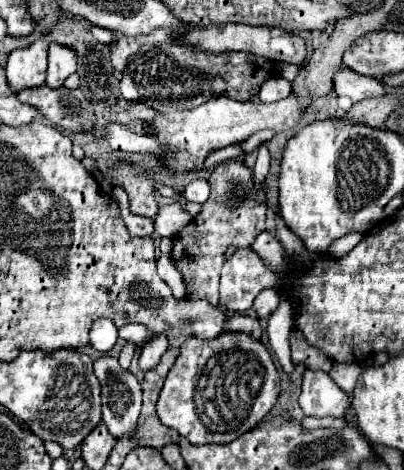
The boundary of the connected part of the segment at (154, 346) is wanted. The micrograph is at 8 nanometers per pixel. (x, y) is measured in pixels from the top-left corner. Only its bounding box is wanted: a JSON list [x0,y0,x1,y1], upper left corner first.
[139,332,169,372]

